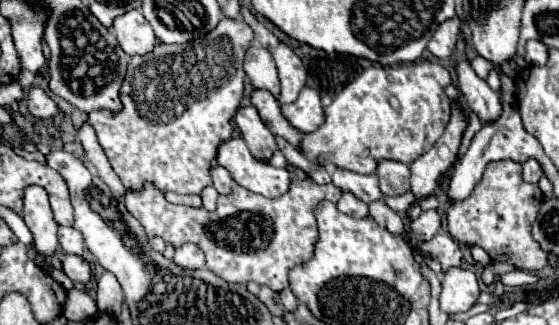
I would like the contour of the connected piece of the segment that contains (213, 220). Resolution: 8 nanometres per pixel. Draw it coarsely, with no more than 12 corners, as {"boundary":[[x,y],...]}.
{"boundary":[[293,180],[275,200],[233,186],[215,212],[145,184],[147,238],[193,242],[225,282],[281,292],[315,248],[315,206],[341,190]]}

